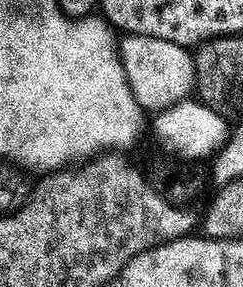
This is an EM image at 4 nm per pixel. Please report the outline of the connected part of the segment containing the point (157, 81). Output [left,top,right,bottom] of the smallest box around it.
[120,34,196,114]

